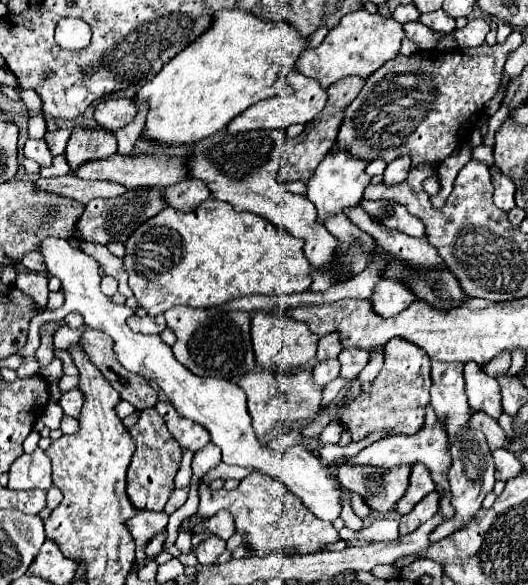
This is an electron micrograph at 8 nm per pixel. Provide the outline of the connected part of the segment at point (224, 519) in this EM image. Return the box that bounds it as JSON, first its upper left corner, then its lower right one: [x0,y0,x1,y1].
[201,512,235,541]

